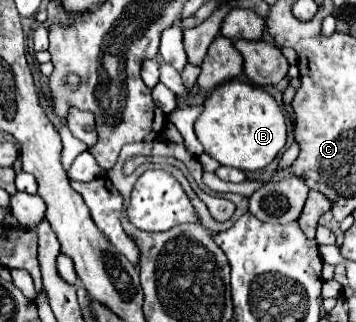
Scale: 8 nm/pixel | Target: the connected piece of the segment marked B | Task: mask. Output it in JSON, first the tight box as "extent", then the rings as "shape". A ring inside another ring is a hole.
{"extent":[195,79,287,171],"shape":[[[233,79],[213,89],[203,105],[205,109],[195,123],[195,131],[205,147],[205,153],[221,165],[241,171],[257,171],[267,167],[285,147],[287,125],[283,111],[277,101],[263,91],[263,87]]]}

